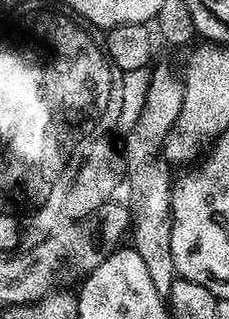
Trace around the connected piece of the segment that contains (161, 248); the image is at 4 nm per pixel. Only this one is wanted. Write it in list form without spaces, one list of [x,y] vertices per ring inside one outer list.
[[[159,64],[150,71],[147,102],[143,102],[143,111],[135,121],[134,128],[124,133],[123,155],[127,188],[129,184],[127,203],[131,209],[131,247],[139,254],[139,258],[143,258],[155,290],[159,290],[161,297],[165,298],[173,283],[179,279],[175,258],[171,258],[175,172],[169,169],[171,164],[167,159],[167,141],[171,126],[175,126],[175,118],[179,118],[179,110],[183,106],[185,82],[178,69],[176,72],[169,64]]]

